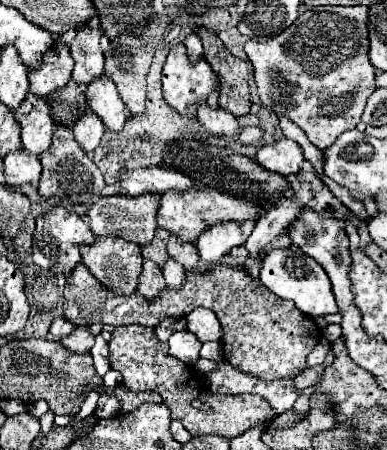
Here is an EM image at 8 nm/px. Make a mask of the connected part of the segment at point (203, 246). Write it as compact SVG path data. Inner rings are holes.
M225 221L207 227L199 239L197 239L197 251L203 261L207 263L217 263L223 255L231 251L231 247L241 245L247 241L247 237L253 231L255 221Z

